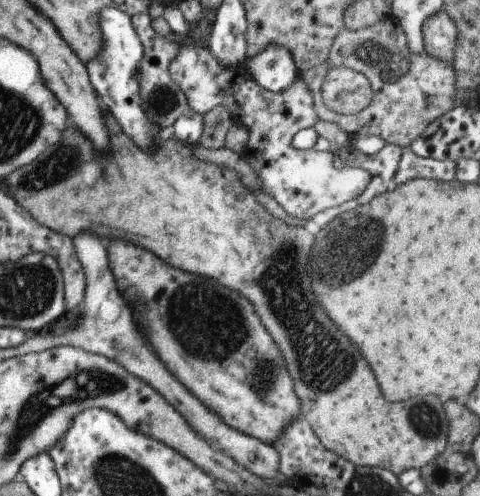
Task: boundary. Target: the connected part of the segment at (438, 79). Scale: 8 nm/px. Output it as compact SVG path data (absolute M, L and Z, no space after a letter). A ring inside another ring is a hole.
M387 18L377 21L375 24L359 30L341 29L341 34L337 33L337 42L333 42L333 58L329 58L329 64L332 65L328 68L343 66L363 74L373 93L371 102L355 115L337 115L326 108L323 100L321 102L321 84L315 84L315 72L299 72L305 86L309 86L309 90L313 90L313 106L317 106L316 114L319 116L319 122L333 124L348 135L377 135L383 142L408 147L411 142L421 136L421 133L433 120L437 120L454 107L453 94L456 93L456 75L452 66L443 60L429 56L426 52L419 54L411 52L405 42L405 33L403 33L399 22L395 22L394 19Z

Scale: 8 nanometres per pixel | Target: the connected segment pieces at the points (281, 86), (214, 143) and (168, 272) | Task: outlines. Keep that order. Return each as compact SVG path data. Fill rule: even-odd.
M269 44L259 54L246 58L243 67L261 87L273 92L285 90L298 72L289 50L275 44Z
M223 106L211 108L202 115L202 132L197 145L206 149L220 149L224 146L225 135L232 123Z
M111 240L107 246L115 286L123 300L127 300L137 328L159 360L229 428L263 442L281 438L285 426L289 426L293 418L301 418L301 402L285 370L283 354L255 316L251 304L241 298L237 290L228 290L215 280L171 268L157 256L153 260L153 256L149 250L123 240ZM250 348L256 352L255 356L245 355Z

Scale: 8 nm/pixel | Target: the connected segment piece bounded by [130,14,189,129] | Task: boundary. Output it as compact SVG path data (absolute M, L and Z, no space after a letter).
M138 14L130 17L131 26L143 46L143 56L137 64L137 84L139 84L139 104L143 114L151 124L157 128L171 126L182 114L189 112L188 99L185 98L184 91L180 89L169 76L168 65L177 55L180 48L173 40L162 37L153 31L148 14Z

